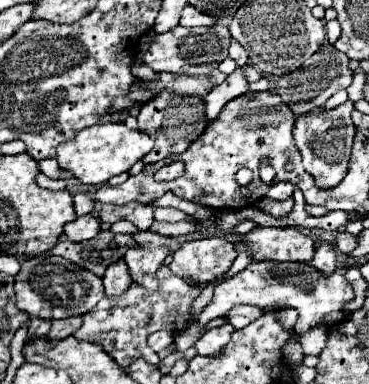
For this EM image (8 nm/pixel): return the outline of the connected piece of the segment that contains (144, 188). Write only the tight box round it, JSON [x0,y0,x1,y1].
[95,164,161,204]

